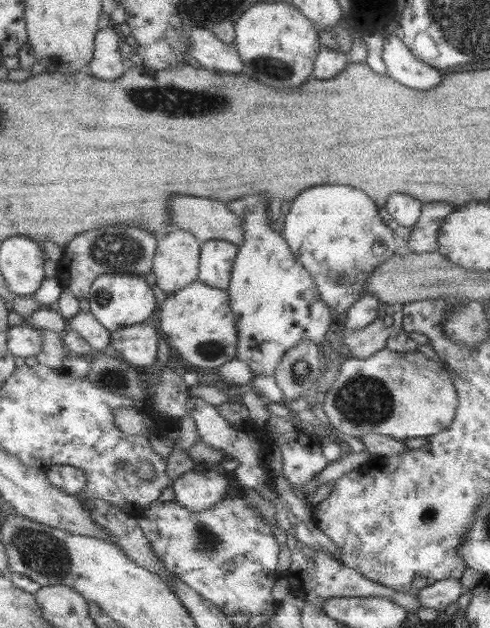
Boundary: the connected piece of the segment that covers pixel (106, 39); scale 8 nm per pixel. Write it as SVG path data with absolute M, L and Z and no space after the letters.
M114 25L102 29L96 40L94 60L92 60L89 70L86 72L112 81L124 77L130 70L126 68L126 64L124 64L126 58L122 54L122 44L125 41L127 39Z

